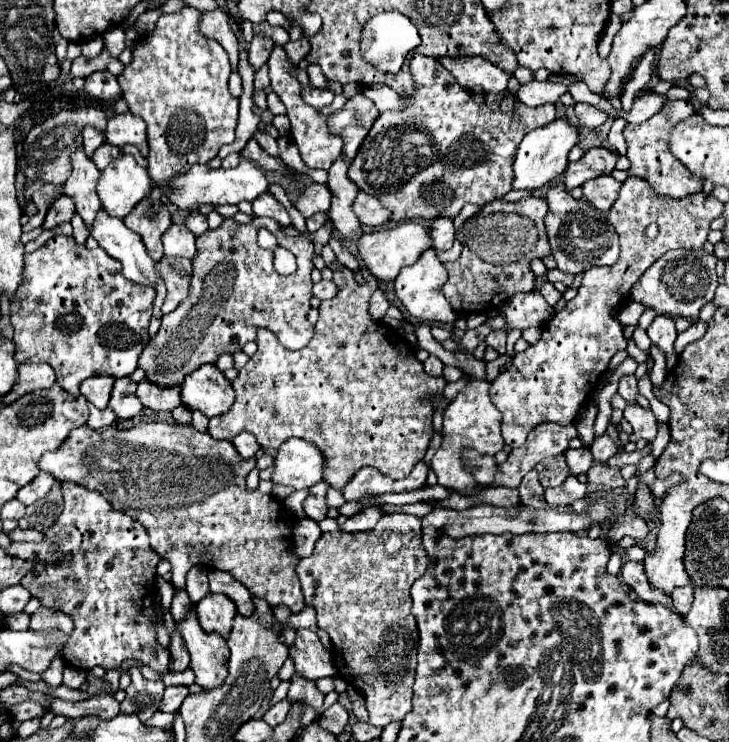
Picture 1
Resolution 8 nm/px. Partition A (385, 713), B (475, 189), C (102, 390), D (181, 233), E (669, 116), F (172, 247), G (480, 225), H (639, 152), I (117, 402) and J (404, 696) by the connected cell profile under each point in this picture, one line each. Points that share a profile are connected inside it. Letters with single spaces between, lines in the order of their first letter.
A J
B
C
D F
E H
G
I

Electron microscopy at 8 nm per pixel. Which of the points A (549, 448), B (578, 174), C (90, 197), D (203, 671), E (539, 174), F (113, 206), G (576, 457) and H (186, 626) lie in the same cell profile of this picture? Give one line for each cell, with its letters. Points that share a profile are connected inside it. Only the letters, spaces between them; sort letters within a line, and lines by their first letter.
A
B
C
D H
E
F
G

